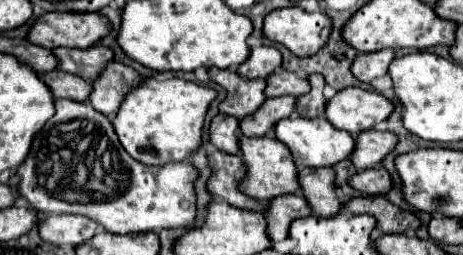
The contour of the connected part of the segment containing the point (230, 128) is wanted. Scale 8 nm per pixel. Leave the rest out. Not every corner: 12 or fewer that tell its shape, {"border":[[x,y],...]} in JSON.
{"border":[[218,113],[210,141],[220,151],[240,153],[236,117]]}

